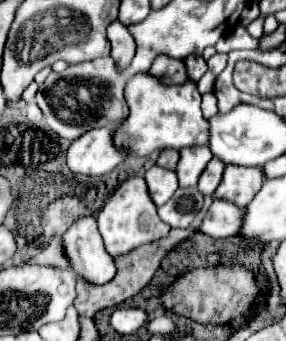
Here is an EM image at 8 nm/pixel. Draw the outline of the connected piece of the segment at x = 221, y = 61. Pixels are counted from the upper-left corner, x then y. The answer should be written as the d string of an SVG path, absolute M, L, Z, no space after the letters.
M214 54L214 56L208 60L208 70L210 70L214 76L218 76L218 74L226 68L226 60L228 60L226 54Z

